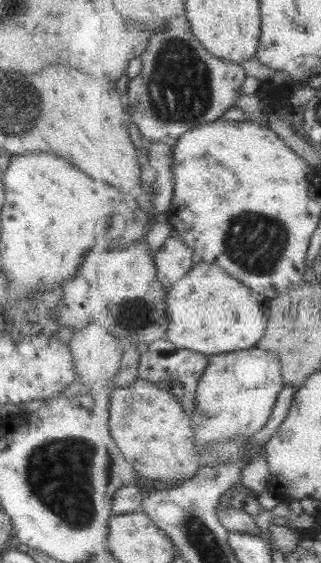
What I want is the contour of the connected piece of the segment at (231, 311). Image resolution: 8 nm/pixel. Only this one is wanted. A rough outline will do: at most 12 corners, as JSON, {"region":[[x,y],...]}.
{"region":[[199,259],[167,293],[165,338],[208,357],[252,349],[269,301]]}

